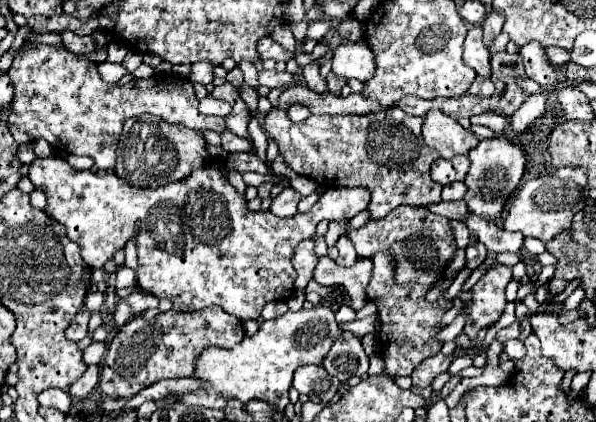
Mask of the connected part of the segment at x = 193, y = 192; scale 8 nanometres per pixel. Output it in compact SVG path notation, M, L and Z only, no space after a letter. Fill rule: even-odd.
M36 158L30 164L28 178L36 190L48 198L46 212L66 226L68 238L82 246L82 258L92 268L102 268L104 262L126 246L130 238L136 240L138 250L138 286L158 298L170 298L174 310L202 310L208 306L220 306L224 312L238 320L256 320L270 300L286 300L294 292L296 270L290 262L294 248L300 240L310 238L320 220L350 220L370 202L366 188L328 188L322 198L306 214L294 214L290 218L274 216L272 212L252 212L246 206L246 198L240 196L224 176L222 160L210 162L190 172L184 180L176 180L162 188L132 188L124 184L116 174L96 174L92 170L74 170L62 158Z

